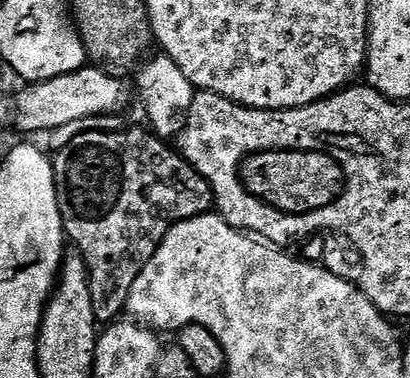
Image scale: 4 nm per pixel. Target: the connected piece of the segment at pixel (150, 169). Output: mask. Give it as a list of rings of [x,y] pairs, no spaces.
[[[125,128],[122,131],[84,131],[78,133],[70,144],[53,155],[54,179],[56,180],[56,192],[58,193],[58,207],[62,213],[62,227],[65,228],[66,237],[72,243],[72,246],[74,242],[73,249],[81,254],[90,273],[90,291],[92,292],[95,323],[113,323],[121,315],[118,313],[123,313],[126,310],[126,301],[132,292],[132,284],[136,284],[136,276],[140,276],[144,264],[148,264],[148,260],[152,260],[156,248],[160,248],[164,236],[172,227],[178,222],[195,218],[201,214],[211,213],[215,209],[214,193],[208,184],[208,180],[204,180],[204,176],[200,176],[200,172],[196,172],[196,168],[190,165],[177,149],[171,148],[169,150],[166,146],[169,145],[153,132],[145,134],[142,130],[131,130],[131,128]]]

